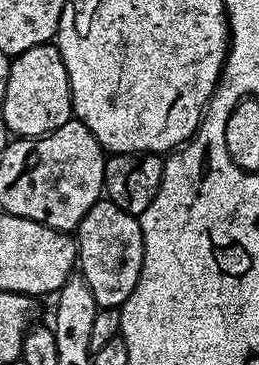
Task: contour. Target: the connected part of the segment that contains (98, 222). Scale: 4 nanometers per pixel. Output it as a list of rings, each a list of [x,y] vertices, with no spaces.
[[[101,198],[86,210],[86,218],[82,218],[74,239],[78,245],[79,271],[90,286],[90,294],[94,294],[97,305],[119,308],[126,298],[130,298],[142,274],[144,239],[139,219],[126,214],[126,210],[118,210],[114,202]]]

